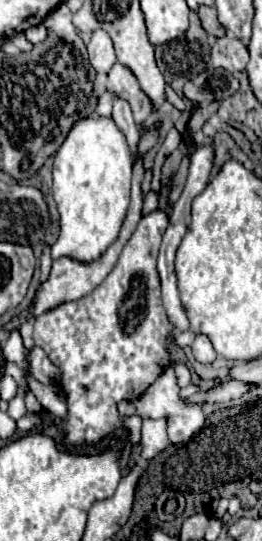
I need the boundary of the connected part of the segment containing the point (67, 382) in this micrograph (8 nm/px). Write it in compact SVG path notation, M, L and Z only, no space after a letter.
M157 209L145 215L127 245L123 247L113 273L93 293L81 297L79 301L63 303L37 317L33 331L35 345L39 345L47 353L47 357L59 367L59 387L67 399L67 417L61 419L65 449L75 449L81 445L93 447L103 439L115 437L123 427L123 419L117 413L117 403L123 399L139 399L169 365L169 351L165 347L165 339L173 331L173 325L169 323L165 307L161 303L161 285L157 275L157 253L165 229L167 213Z

